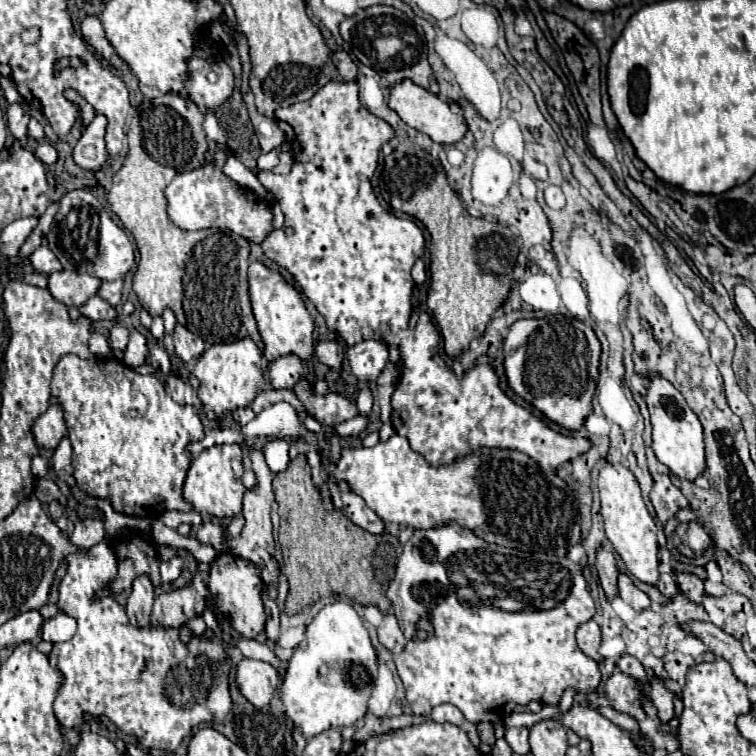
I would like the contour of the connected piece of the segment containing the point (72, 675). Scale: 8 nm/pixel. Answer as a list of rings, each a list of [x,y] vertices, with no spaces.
[[[99,543],[89,551],[71,553],[65,557],[67,571],[59,583],[59,613],[65,613],[77,621],[77,633],[65,643],[55,643],[49,661],[55,669],[65,675],[65,681],[55,699],[55,717],[67,727],[81,727],[85,723],[85,713],[111,719],[123,733],[137,737],[137,741],[147,749],[175,751],[181,741],[191,733],[191,729],[203,721],[223,721],[231,709],[229,697],[229,663],[221,643],[209,641],[205,637],[193,637],[187,645],[181,643],[177,629],[137,629],[129,623],[125,609],[113,599],[93,599],[93,593],[107,585],[117,573],[117,559],[107,543]]]

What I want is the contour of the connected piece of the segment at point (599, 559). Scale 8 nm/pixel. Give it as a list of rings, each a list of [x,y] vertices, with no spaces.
[[[597,549],[597,555],[595,555],[595,569],[597,569],[597,575],[599,575],[599,583],[605,591],[605,595],[609,599],[613,599],[617,595],[617,567],[615,567],[615,557],[611,551],[607,549]]]

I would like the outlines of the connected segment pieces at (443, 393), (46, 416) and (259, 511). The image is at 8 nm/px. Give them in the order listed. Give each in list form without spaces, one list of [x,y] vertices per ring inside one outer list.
[[[329,81],[315,93],[309,101],[295,103],[285,109],[275,111],[279,127],[285,131],[287,143],[293,143],[293,169],[289,175],[278,175],[272,171],[259,171],[259,181],[263,187],[273,191],[279,199],[279,205],[285,213],[285,225],[293,227],[293,235],[287,237],[283,229],[273,231],[263,243],[263,253],[275,261],[279,267],[285,267],[309,297],[315,303],[317,311],[325,317],[327,327],[347,345],[355,345],[361,339],[379,339],[385,345],[399,345],[401,349],[401,381],[395,387],[391,397],[391,421],[399,435],[405,435],[411,443],[411,449],[423,455],[431,465],[447,465],[453,459],[467,455],[479,447],[499,447],[515,449],[529,455],[543,471],[555,471],[559,465],[575,459],[577,455],[589,449],[587,439],[565,437],[537,419],[531,411],[515,405],[501,389],[499,379],[489,367],[487,359],[487,409],[471,409],[471,371],[461,379],[447,369],[445,361],[433,353],[439,349],[439,333],[435,337],[415,339],[415,333],[409,331],[411,315],[411,293],[413,279],[411,267],[423,255],[425,239],[423,231],[411,219],[399,219],[383,209],[371,189],[371,175],[377,169],[379,149],[393,137],[393,129],[383,119],[371,115],[357,97],[357,83],[349,81]]]
[[[51,405],[47,409],[47,413],[43,413],[39,417],[39,421],[35,421],[31,431],[33,431],[35,443],[39,447],[43,447],[47,451],[53,451],[59,445],[59,441],[63,439],[63,435],[67,433],[61,407],[59,405]]]
[[[249,447],[247,449],[249,453],[249,463],[251,463],[251,469],[257,477],[257,485],[249,491],[245,491],[245,499],[243,499],[243,517],[245,517],[245,525],[243,525],[243,531],[237,539],[231,541],[231,549],[255,563],[259,569],[261,569],[261,577],[267,585],[275,585],[277,579],[279,579],[279,571],[277,571],[277,563],[273,559],[273,551],[275,551],[275,541],[273,541],[273,535],[271,535],[271,519],[269,519],[269,511],[271,511],[271,503],[273,503],[273,487],[271,487],[271,479],[273,479],[273,473],[267,469],[267,463],[265,463],[265,457],[263,457],[263,451],[261,449],[255,449],[255,447]]]

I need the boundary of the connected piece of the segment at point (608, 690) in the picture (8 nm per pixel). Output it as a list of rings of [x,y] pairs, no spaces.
[[[615,669],[615,673],[609,677],[605,685],[605,695],[615,711],[631,715],[635,721],[645,721],[647,715],[641,707],[641,693],[639,693],[639,683],[631,679],[629,675],[621,673]]]

